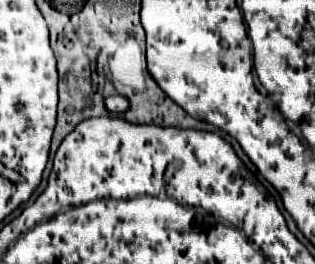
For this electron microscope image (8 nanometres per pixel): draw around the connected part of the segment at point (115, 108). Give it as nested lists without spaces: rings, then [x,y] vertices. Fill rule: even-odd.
[[[109,96],[109,98],[105,98],[105,108],[113,114],[121,114],[129,108],[129,102],[123,96]]]

